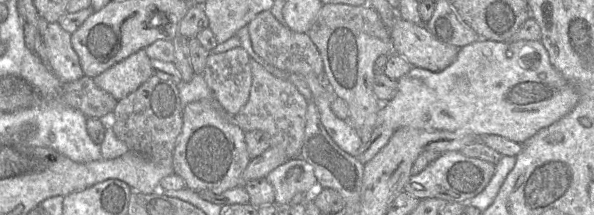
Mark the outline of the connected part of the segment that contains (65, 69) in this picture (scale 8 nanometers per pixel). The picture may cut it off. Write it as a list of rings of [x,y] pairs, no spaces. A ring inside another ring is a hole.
[[[58,22],[49,23],[46,31],[46,46],[50,70],[62,81],[72,82],[84,74],[79,56],[71,43],[71,33]]]

